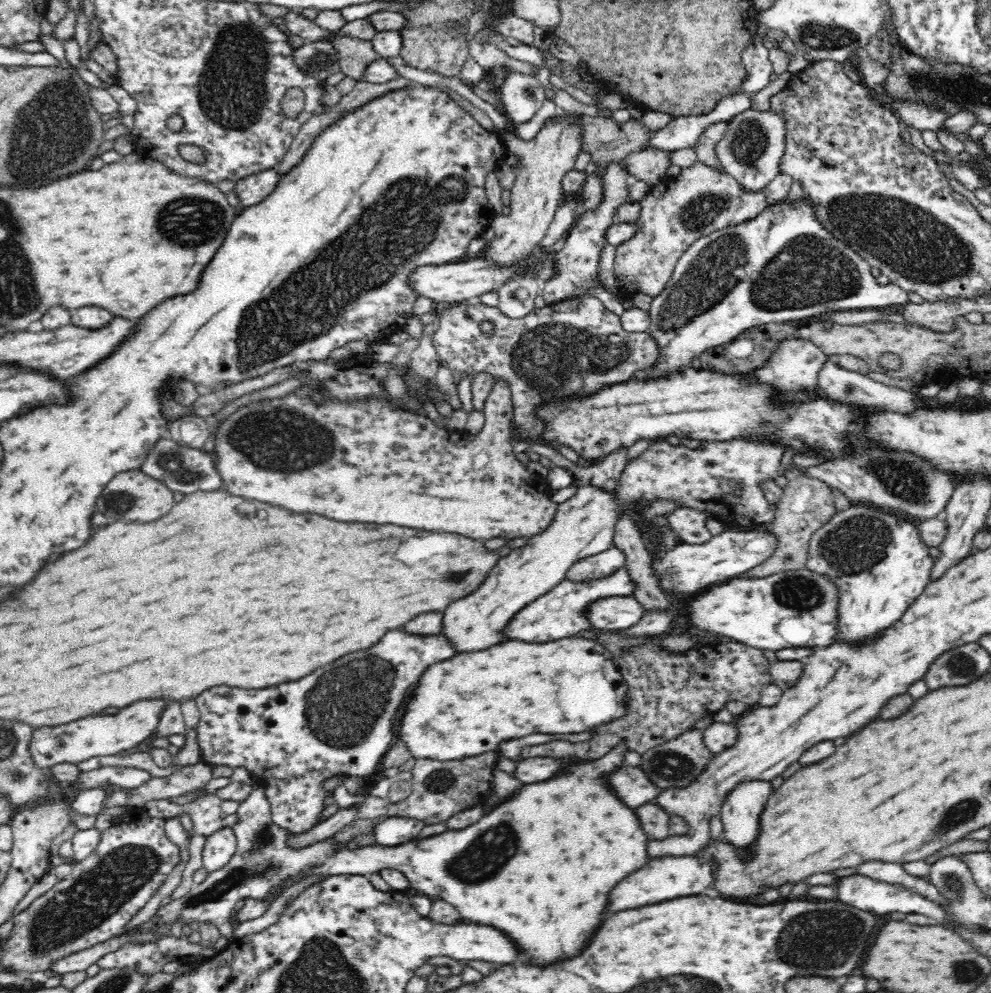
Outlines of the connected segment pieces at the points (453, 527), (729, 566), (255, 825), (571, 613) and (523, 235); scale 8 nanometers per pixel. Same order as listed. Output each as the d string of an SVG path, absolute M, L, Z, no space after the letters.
M496 381L493 384L489 395L486 397L486 422L484 428L478 434L470 434L463 437L457 431L448 428L440 428L430 417L416 415L402 408L380 399L376 396L368 398L348 398L348 400L338 400L329 394L329 392L318 392L317 388L302 385L285 396L272 398L272 400L260 400L260 402L250 402L246 406L240 406L234 414L230 414L224 422L220 421L218 428L214 432L215 445L212 454L214 456L214 467L220 473L222 486L220 490L230 492L234 496L242 498L252 498L258 502L268 502L274 506L288 508L290 512L296 514L320 514L332 520L340 522L376 522L376 524L398 524L406 528L416 528L416 530L428 530L428 532L458 532L462 536L474 538L474 540L490 540L490 538L534 538L544 534L550 524L556 520L558 504L552 502L546 481L536 474L530 474L520 460L514 457L512 446L512 401L510 400L510 387L506 381Z
M722 532L705 544L681 543L659 557L653 558L654 573L660 577L660 589L666 594L688 596L702 594L706 588L716 587L728 580L741 577L772 558L778 539L772 532Z
M618 744L611 751L608 751L604 758L600 758L600 760L592 760L592 762L584 762L584 764L572 764L572 766L568 766L562 774L558 774L558 776L554 776L554 778L550 778L550 780L546 780L546 782L540 782L540 784L524 784L524 788L520 788L518 792L512 794L512 796L506 799L504 804L499 803L496 806L490 807L478 822L468 825L466 828L455 831L447 830L441 834L433 835L430 838L421 839L419 841L410 841L395 847L372 845L371 847L362 847L361 849L348 849L348 847L344 847L344 844L336 843L336 841L332 843L330 838L324 843L310 845L303 849L292 849L292 847L288 847L287 843L290 832L286 831L286 829L283 829L281 826L274 824L274 821L272 820L271 806L267 797L266 787L264 787L264 785L255 784L252 786L253 788L250 795L240 803L240 806L237 809L239 822L233 827L234 834L237 838L237 849L234 856L228 861L228 864L225 864L220 870L209 873L208 878L204 880L202 884L193 884L186 895L177 899L172 899L168 904L160 905L156 915L149 922L149 927L146 929L140 930L140 932L124 932L103 943L95 944L92 948L81 950L66 958L57 960L52 963L51 970L54 970L54 972L57 972L60 975L66 974L66 972L84 972L87 968L90 968L92 964L96 964L96 961L99 958L102 958L102 956L109 952L114 952L115 950L122 948L125 944L154 942L160 937L167 936L168 933L160 932L160 928L162 928L162 926L172 925L178 921L182 922L184 925L191 925L192 922L216 925L216 928L218 928L218 932L221 935L226 935L229 939L233 940L232 936L237 924L234 919L232 919L234 918L235 913L233 907L238 900L247 898L266 898L266 896L270 894L272 888L276 888L280 882L284 882L284 880L290 878L290 876L291 878L294 878L294 876L297 876L297 878L300 878L300 876L301 878L306 878L307 876L314 876L314 874L364 875L374 874L374 872L379 873L382 868L392 868L404 874L408 879L409 887L419 890L420 894L424 894L433 899L440 898L449 902L461 914L462 919L470 920L470 922L474 922L474 924L488 924L488 926L500 928L502 932L506 932L508 936L512 936L512 940L518 944L518 948L520 948L524 954L530 956L530 962L532 962L532 964L552 964L552 962L562 960L562 958L572 958L572 956L576 956L576 952L580 952L580 948L584 948L584 944L590 940L592 932L600 926L602 914L606 912L606 904L608 904L608 892L614 888L614 884L618 884L620 880L624 880L628 874L640 870L640 868L648 862L648 856L646 856L646 842L648 842L648 838L646 838L644 830L640 828L640 820L638 820L636 814L634 814L634 812L632 812L632 810L614 794L614 790L610 790L610 786L608 786L608 782L606 782L606 780L608 780L608 778L606 778L608 774L612 774L614 770L618 770L622 764L626 764L626 762L624 762L626 750L627 748L624 744Z
M620 567L608 578L586 582L586 584L575 584L564 580L550 592L540 596L528 604L524 610L520 610L504 628L503 632L508 636L506 640L522 640L522 642L548 642L562 638L574 637L581 630L590 630L590 623L586 619L586 608L594 602L608 597L632 596L634 584L631 582L628 571Z
M548 119L533 140L524 141L517 134L500 131L499 136L503 140L503 145L508 151L512 151L519 156L522 169L517 173L514 186L511 188L510 213L506 219L498 218L494 220L489 228L492 236L487 240L486 246L480 253L481 258L492 261L496 267L511 267L518 263L524 264L532 256L535 248L547 233L549 224L553 221L556 210L560 206L560 200L565 199L567 194L562 188L562 178L574 169L574 162L580 154L580 123L572 123L570 119Z

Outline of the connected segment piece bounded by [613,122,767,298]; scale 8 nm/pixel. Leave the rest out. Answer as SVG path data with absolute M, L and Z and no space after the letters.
M717 122L709 126L706 132L699 136L695 147L693 147L698 164L694 164L692 168L684 168L678 178L665 176L656 185L653 185L648 194L644 196L644 200L639 202L640 212L635 220L636 234L616 247L616 256L613 262L615 280L624 283L629 298L634 295L650 295L652 298L658 296L666 288L678 259L696 240L708 236L711 232L746 223L747 220L756 218L767 207L766 197L762 191L757 193L744 191L744 187L726 173L717 159L714 146L720 142L727 128L727 122Z

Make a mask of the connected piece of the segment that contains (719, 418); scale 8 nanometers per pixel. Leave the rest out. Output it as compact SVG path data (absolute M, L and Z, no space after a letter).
M686 368L668 380L630 380L626 384L606 386L602 392L584 400L572 398L552 402L542 406L538 416L546 422L544 442L552 444L558 440L587 460L599 460L620 446L632 446L640 438L656 440L670 434L696 440L734 440L738 436L748 436L752 440L762 436L762 442L780 442L788 448L798 448L798 452L824 454L830 460L844 452L852 432L858 428L852 424L852 410L848 406L830 404L822 396L798 408L780 406L772 402L772 394L770 386L748 384L742 376Z

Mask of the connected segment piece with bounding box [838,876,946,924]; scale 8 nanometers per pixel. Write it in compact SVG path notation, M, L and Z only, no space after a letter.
M852 876L852 878L842 878L840 886L838 886L838 896L842 902L856 906L864 912L874 912L874 914L890 914L892 912L918 912L932 922L940 924L946 922L946 909L935 903L934 901L924 898L922 895L916 895L914 891L899 884L888 884L882 882L874 882L866 876Z

